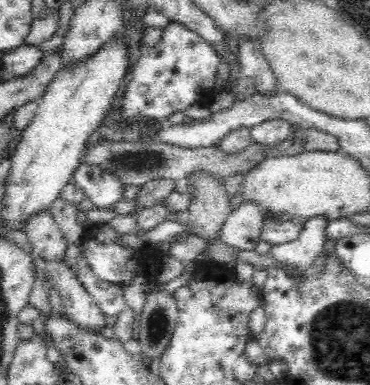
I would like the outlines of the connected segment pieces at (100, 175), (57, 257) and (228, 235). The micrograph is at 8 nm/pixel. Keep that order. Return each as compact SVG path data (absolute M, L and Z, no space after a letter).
M81 163L73 172L72 180L84 191L87 206L110 208L123 198L125 186L117 176L96 165Z
M50 209L28 216L20 224L20 230L28 237L36 257L40 256L48 262L64 260L66 239L57 227Z
M244 200L224 221L221 240L240 250L254 250L261 242L264 212L257 202Z

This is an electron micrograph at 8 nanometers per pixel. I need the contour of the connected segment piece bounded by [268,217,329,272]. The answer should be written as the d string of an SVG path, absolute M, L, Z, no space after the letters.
M312 217L306 220L303 231L296 240L281 245L273 245L269 250L277 264L286 268L295 268L298 272L309 270L319 254L323 252L326 242L326 224L322 217Z

